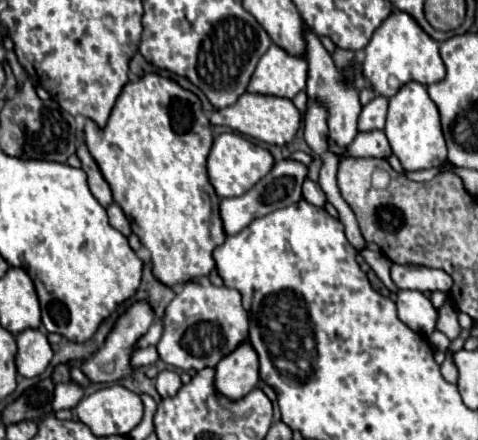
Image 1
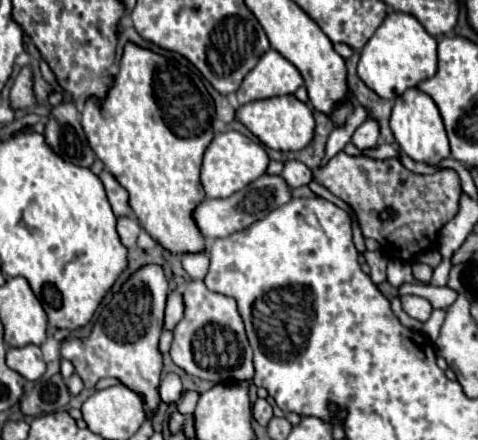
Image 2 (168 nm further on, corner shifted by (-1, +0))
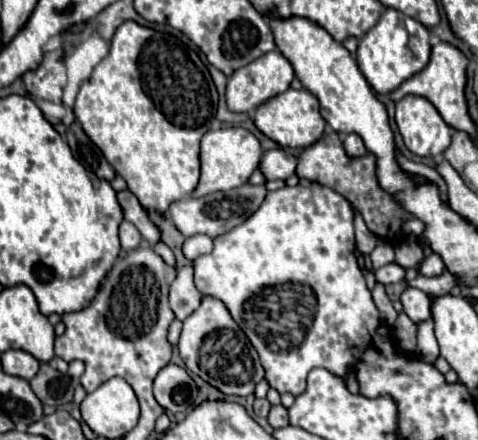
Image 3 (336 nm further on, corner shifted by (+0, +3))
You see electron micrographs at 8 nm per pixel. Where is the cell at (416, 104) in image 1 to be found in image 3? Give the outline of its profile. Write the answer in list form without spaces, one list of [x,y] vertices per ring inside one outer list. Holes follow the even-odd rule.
[[[404,96],[398,100],[394,120],[412,154],[440,156],[450,146],[452,128],[444,124],[438,110],[422,96]]]

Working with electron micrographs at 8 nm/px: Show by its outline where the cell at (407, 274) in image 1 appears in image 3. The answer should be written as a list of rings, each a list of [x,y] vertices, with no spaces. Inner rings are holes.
[[[386,264],[382,268],[378,268],[376,272],[376,280],[382,284],[394,284],[394,282],[402,282],[406,276],[406,270],[400,264]]]

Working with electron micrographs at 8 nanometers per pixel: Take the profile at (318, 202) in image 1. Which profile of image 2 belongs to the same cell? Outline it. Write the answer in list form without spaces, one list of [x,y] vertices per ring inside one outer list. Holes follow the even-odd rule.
[[[297,159],[285,161],[281,177],[289,187],[301,187],[301,185],[307,185],[311,181],[311,169]]]

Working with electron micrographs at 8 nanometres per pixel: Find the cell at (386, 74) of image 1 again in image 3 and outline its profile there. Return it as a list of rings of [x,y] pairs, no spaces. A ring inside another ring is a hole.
[[[386,8],[378,24],[370,32],[366,32],[364,38],[360,40],[356,58],[358,58],[358,68],[368,80],[368,84],[378,94],[392,94],[404,80],[426,68],[430,60],[428,30],[418,20],[394,8]]]

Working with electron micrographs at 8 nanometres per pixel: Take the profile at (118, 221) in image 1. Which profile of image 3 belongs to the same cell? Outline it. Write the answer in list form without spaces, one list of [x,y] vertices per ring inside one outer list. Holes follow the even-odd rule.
[[[122,220],[122,224],[120,224],[120,244],[122,244],[122,248],[134,250],[134,248],[138,248],[140,240],[142,240],[142,236],[136,230],[136,226],[130,224],[128,220]]]

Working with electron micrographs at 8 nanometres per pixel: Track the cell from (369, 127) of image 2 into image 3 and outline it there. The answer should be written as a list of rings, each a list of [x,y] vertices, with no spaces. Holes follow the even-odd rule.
[[[348,134],[344,138],[344,148],[346,148],[348,156],[364,156],[366,154],[366,146],[358,134]]]

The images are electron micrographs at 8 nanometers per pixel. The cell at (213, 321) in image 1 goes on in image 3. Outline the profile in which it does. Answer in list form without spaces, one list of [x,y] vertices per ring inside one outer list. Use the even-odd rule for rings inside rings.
[[[202,296],[200,306],[184,320],[178,352],[190,372],[230,396],[252,394],[254,386],[264,378],[264,368],[254,352],[254,346],[230,316],[226,304],[212,296]]]

